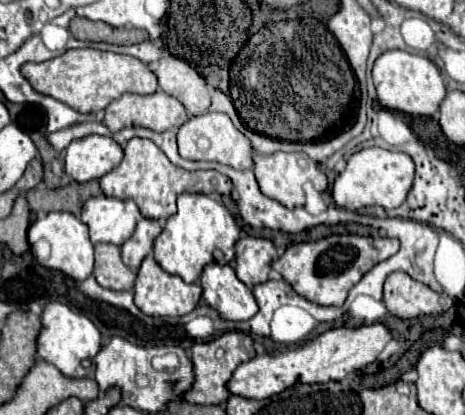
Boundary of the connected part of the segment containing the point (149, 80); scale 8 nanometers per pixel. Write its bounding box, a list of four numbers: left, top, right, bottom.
[21,48,157,112]

